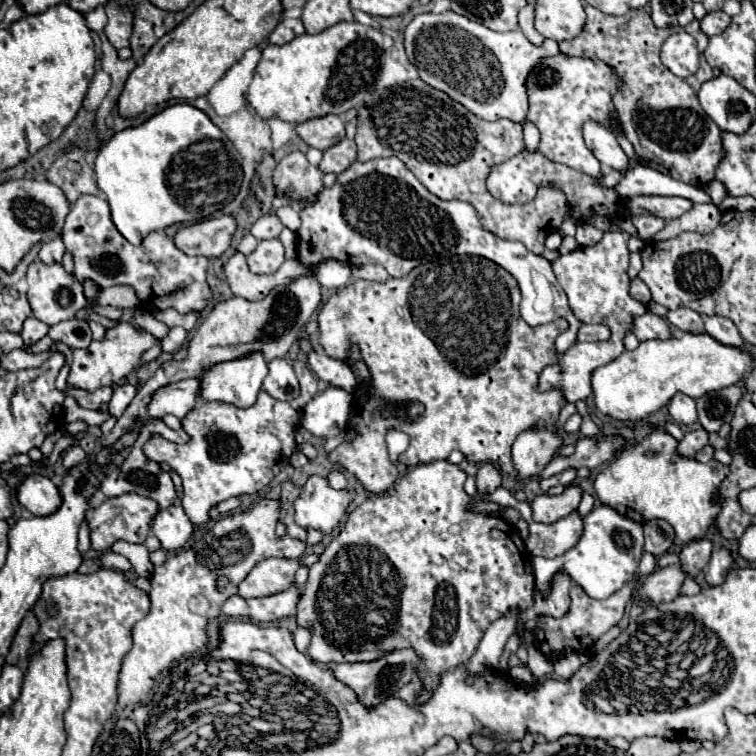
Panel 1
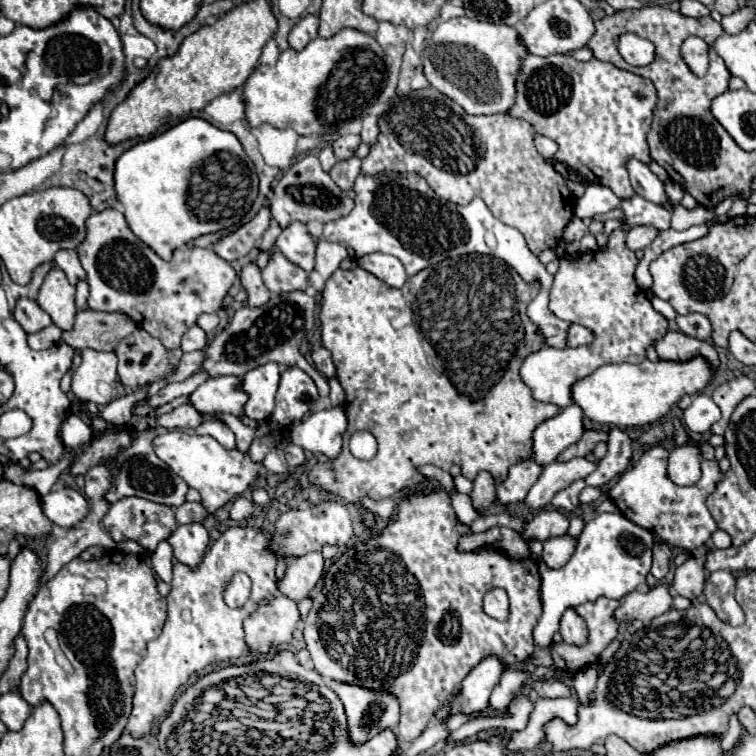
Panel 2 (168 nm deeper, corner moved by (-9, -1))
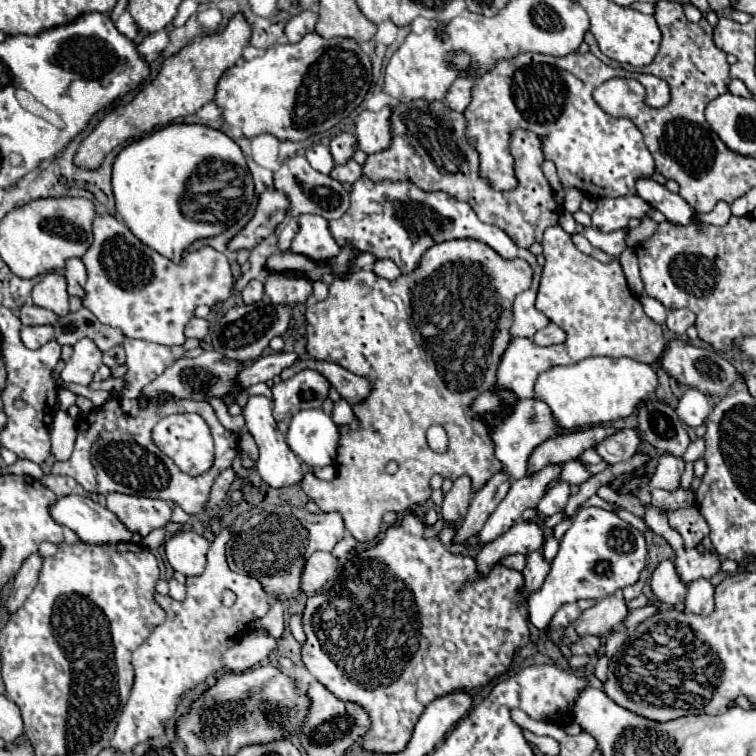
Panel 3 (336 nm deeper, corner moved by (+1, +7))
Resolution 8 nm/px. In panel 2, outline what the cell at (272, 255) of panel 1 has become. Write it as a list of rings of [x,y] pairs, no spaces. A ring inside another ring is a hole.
[[[274,250],[270,254],[270,262],[262,270],[262,280],[264,284],[276,292],[292,292],[292,290],[306,290],[306,280],[308,274],[302,268],[296,268],[282,252]]]

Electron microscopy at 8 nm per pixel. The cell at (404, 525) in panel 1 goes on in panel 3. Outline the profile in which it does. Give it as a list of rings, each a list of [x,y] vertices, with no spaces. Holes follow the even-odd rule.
[[[406,514],[402,522],[386,530],[374,548],[354,554],[332,588],[308,598],[302,614],[306,632],[302,660],[306,668],[334,696],[362,706],[370,716],[370,728],[358,740],[364,752],[402,752],[414,724],[432,700],[488,684],[506,672],[514,652],[530,638],[528,610],[520,602],[522,572],[494,566],[488,576],[478,578],[472,558],[452,554],[438,538],[424,538],[424,528],[424,520]]]

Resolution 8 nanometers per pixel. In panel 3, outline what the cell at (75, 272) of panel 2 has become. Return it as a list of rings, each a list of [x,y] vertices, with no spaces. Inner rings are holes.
[[[76,258],[68,260],[66,268],[64,268],[64,276],[68,282],[68,294],[82,300],[84,284],[86,284],[86,268],[84,268],[82,260],[76,260]]]

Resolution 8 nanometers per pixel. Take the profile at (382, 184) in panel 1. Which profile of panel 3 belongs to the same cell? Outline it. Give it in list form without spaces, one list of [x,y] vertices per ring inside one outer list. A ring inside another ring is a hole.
[[[362,176],[354,190],[350,192],[350,208],[340,220],[330,222],[332,236],[342,246],[352,242],[358,250],[370,252],[378,258],[390,258],[396,262],[396,266],[406,274],[412,272],[418,264],[422,254],[436,242],[454,240],[454,238],[474,238],[488,246],[492,246],[502,258],[522,258],[526,260],[534,270],[534,284],[530,290],[522,292],[514,300],[514,316],[510,334],[512,336],[524,336],[532,338],[538,330],[542,330],[550,320],[534,308],[536,302],[536,290],[538,280],[542,274],[542,268],[536,262],[536,256],[532,256],[530,250],[518,248],[504,230],[492,224],[484,224],[478,220],[476,212],[470,208],[470,204],[456,200],[454,196],[446,192],[424,192],[412,182],[372,182],[366,176]]]

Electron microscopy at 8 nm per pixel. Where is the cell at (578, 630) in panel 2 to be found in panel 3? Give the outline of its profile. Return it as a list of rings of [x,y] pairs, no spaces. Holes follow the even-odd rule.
[[[584,636],[580,642],[572,644],[570,650],[574,654],[586,654],[586,656],[596,656],[600,652],[600,638],[596,636]]]

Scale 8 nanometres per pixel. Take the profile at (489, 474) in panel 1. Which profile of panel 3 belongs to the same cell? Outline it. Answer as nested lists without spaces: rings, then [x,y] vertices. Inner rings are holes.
[[[462,476],[454,482],[452,490],[444,496],[444,504],[442,504],[442,518],[450,524],[460,522],[470,506],[472,500],[472,482],[468,476]]]

